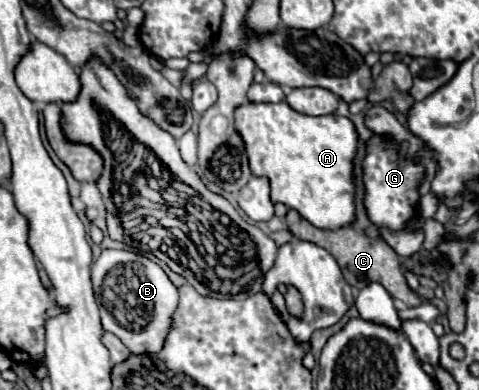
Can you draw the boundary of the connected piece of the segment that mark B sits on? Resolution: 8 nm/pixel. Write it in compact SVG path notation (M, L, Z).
M102 250L92 266L92 284L106 332L116 334L132 354L156 354L162 350L172 330L178 290L156 262L128 250Z

